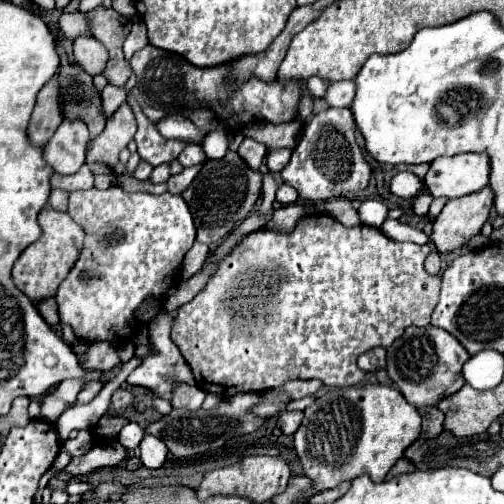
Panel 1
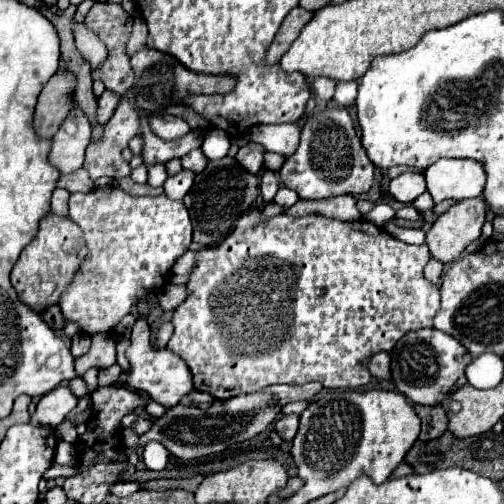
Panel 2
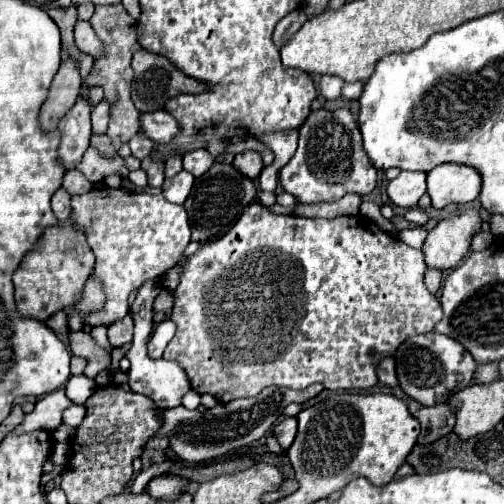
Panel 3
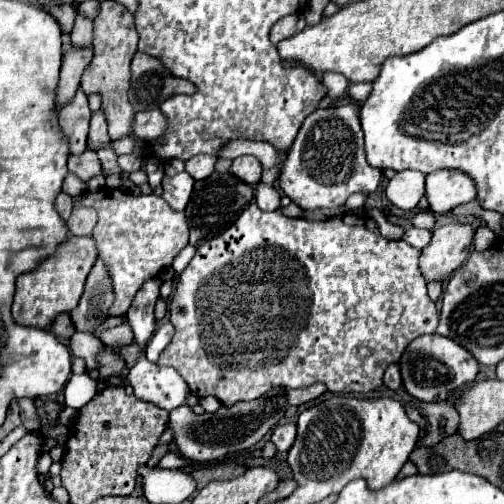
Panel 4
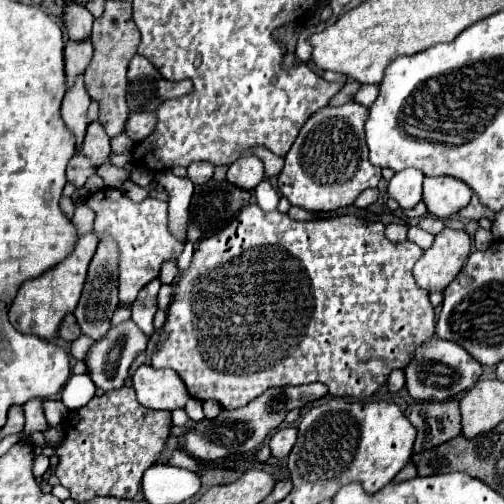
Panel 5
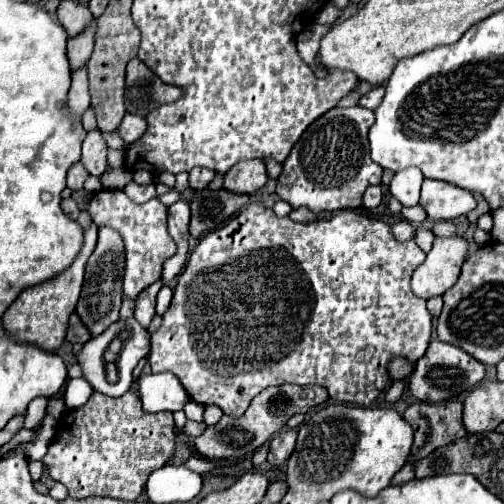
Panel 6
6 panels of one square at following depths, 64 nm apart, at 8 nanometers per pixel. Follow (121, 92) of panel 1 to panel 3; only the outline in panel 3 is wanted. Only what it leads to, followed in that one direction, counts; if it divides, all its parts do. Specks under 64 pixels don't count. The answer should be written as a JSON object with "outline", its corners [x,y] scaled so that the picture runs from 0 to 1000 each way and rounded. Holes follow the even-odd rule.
{"outline":[[[202,198],[183,214],[183,262],[210,262],[218,234],[218,202]]]}

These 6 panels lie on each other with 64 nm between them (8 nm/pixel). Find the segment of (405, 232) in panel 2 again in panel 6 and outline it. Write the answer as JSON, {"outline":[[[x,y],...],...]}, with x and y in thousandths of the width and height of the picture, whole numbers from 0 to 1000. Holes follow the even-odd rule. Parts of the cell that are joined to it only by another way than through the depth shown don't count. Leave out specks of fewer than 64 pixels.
{"outline":[[[825,452],[825,464],[821,464],[821,480],[841,496],[849,500],[857,492],[857,476],[861,476],[861,464],[845,452]]]}

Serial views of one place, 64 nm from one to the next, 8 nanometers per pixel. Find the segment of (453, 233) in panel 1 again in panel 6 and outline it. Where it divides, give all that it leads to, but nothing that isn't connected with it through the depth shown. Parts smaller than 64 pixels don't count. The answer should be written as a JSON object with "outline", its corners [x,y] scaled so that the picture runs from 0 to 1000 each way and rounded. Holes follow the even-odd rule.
{"outline":[[[917,468],[865,472],[845,516],[817,544],[817,575],[833,591],[881,583],[905,563],[913,532],[929,504],[929,480]]]}

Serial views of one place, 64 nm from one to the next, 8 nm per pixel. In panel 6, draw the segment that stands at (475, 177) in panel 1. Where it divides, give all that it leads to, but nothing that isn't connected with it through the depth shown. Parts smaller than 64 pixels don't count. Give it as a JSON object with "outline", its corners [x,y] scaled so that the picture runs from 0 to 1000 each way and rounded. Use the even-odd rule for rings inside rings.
{"outline":[[[845,353],[837,365],[833,405],[841,409],[849,433],[857,433],[861,440],[901,437],[944,413],[944,397],[929,377],[893,361],[853,353]]]}

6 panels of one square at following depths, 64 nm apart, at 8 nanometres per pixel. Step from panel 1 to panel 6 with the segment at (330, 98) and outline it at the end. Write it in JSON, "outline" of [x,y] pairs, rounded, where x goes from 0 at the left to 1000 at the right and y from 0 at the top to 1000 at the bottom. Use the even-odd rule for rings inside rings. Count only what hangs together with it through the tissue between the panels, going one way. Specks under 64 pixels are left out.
{"outline":[[[746,171],[746,175],[738,175],[730,187],[722,187],[722,190],[714,194],[714,210],[742,218],[742,214],[754,206],[758,190],[762,190],[762,171]]]}

